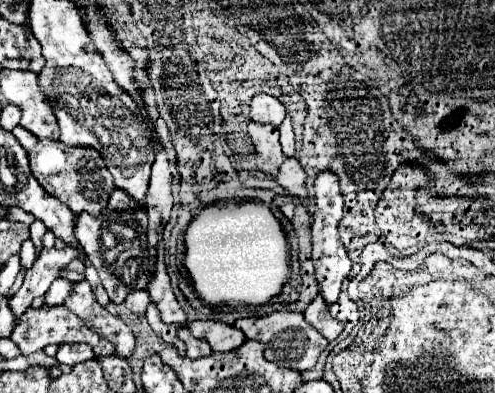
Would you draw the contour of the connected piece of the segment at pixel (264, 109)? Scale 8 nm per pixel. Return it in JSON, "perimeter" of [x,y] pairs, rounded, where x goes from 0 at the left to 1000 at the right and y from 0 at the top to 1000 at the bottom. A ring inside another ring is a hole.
{"perimeter":[[[515,242],[507,257],[507,303],[519,313],[543,313],[552,323],[564,323],[576,303],[576,272],[564,252],[547,242]]]}

